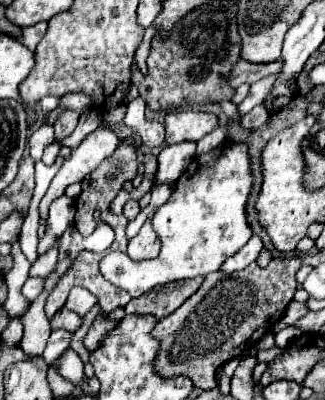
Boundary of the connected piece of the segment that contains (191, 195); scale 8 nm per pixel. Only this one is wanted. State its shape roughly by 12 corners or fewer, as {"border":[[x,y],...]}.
{"border":[[248,144],[196,156],[154,212],[154,260],[107,253],[138,298],[220,270],[252,238]]}

